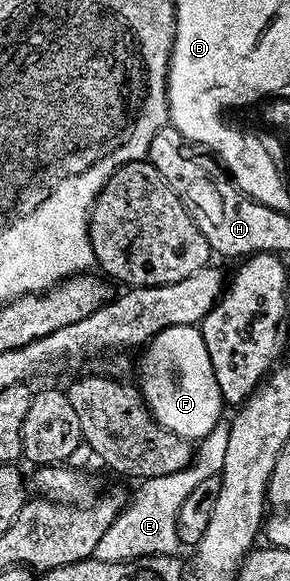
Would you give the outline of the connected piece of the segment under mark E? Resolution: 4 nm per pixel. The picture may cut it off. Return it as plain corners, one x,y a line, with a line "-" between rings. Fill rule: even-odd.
221,419
218,425
197,444
192,464
184,467
178,473
167,474
164,477
145,479
140,487
152,491
152,495
138,498
132,506
125,506
116,516
110,529
102,535
95,545
93,558
110,563
120,563
122,560
138,559
146,555
177,554
180,549
177,527
179,511
188,495
210,476
219,475
225,465
226,450
230,441
231,422

